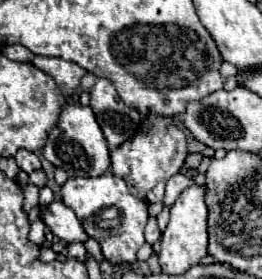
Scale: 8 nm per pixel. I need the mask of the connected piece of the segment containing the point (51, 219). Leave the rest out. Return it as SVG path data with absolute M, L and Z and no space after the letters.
M52 201L50 205L40 205L40 219L56 237L64 239L66 243L72 243L72 241L84 243L88 239L76 213L62 201Z

